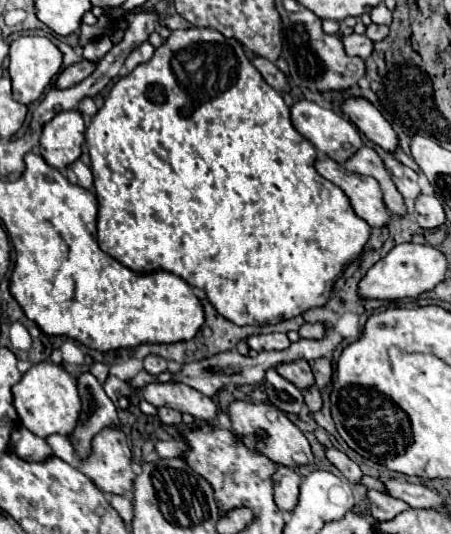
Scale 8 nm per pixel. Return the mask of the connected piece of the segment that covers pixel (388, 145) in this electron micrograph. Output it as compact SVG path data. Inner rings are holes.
M355 97L343 103L343 113L359 127L359 131L379 145L387 153L395 153L399 147L399 137L393 127L385 121L377 107L373 107L367 99Z

